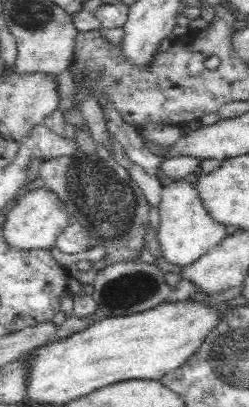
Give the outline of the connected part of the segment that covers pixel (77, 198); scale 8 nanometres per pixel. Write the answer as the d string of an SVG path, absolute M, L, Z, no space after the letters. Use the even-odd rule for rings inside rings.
M76 151L73 155L42 161L38 176L41 178L42 186L50 189L60 197L60 200L69 204L72 207L71 215L75 219L82 220L82 224L90 230L90 235L92 235L90 247L102 244L107 248L104 256L107 257L107 265L125 260L140 261L138 252L144 246L146 229L150 227L150 204L126 168L114 160L102 160L95 152L85 154L82 151Z

